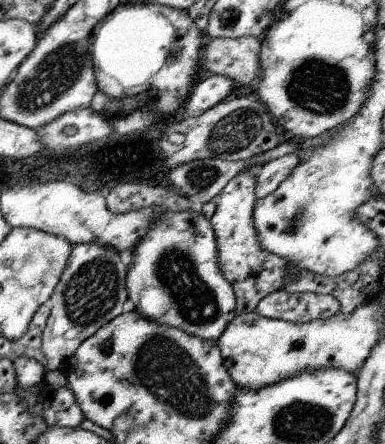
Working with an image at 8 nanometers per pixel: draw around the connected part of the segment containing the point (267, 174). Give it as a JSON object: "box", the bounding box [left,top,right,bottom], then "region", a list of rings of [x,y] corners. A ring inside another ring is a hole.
{"box":[254,152,299,200],"region":[[[292,152],[265,162],[257,171],[254,183],[255,200],[271,193],[299,163],[299,154]]]}

